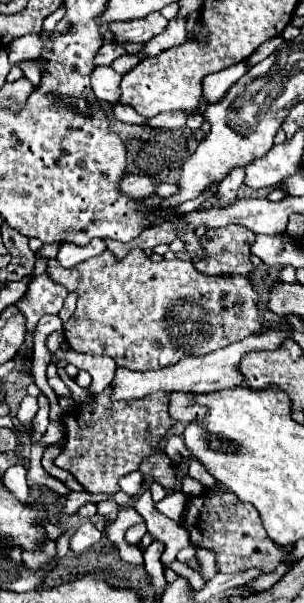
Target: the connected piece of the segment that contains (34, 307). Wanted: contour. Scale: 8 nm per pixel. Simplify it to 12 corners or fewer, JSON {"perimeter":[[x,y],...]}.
{"perimeter":[[36,275],[20,301],[26,335],[46,313],[58,313],[68,291]]}

